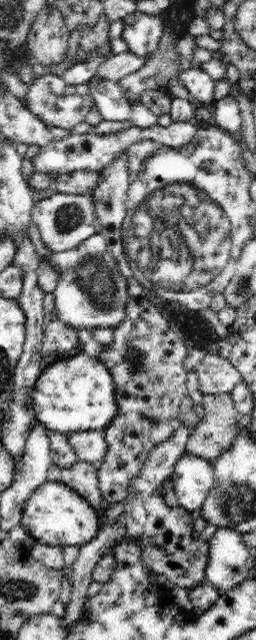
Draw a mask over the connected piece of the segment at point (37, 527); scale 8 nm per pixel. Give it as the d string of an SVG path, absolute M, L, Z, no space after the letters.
M48 481L32 491L22 505L21 514L20 526L40 544L80 547L90 543L99 530L98 513L81 495L59 482Z

